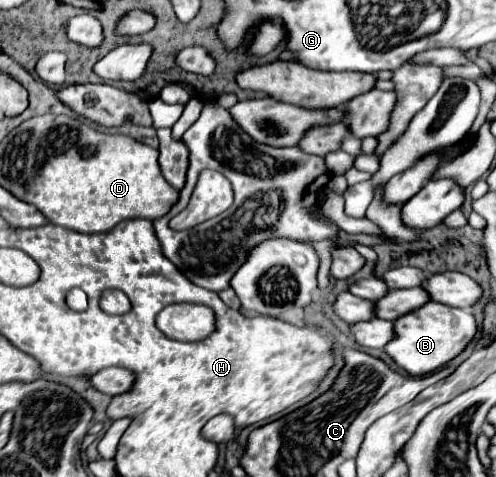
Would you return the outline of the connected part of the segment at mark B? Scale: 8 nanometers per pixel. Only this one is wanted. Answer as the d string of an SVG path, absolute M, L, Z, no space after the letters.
M428 301L422 307L398 317L394 323L394 337L384 351L398 367L410 375L426 375L452 361L476 335L476 321L468 309L454 309L442 303Z

